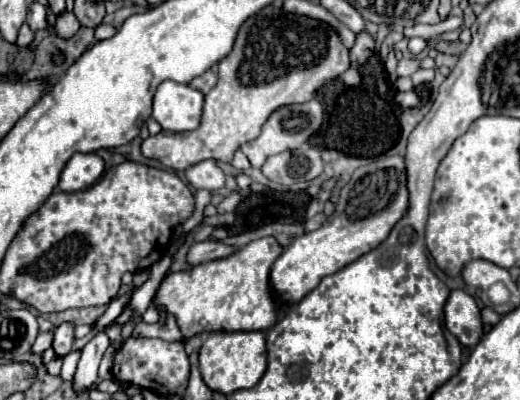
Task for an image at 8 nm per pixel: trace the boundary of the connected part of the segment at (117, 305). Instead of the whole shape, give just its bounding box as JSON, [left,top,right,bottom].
[96,290,133,330]

